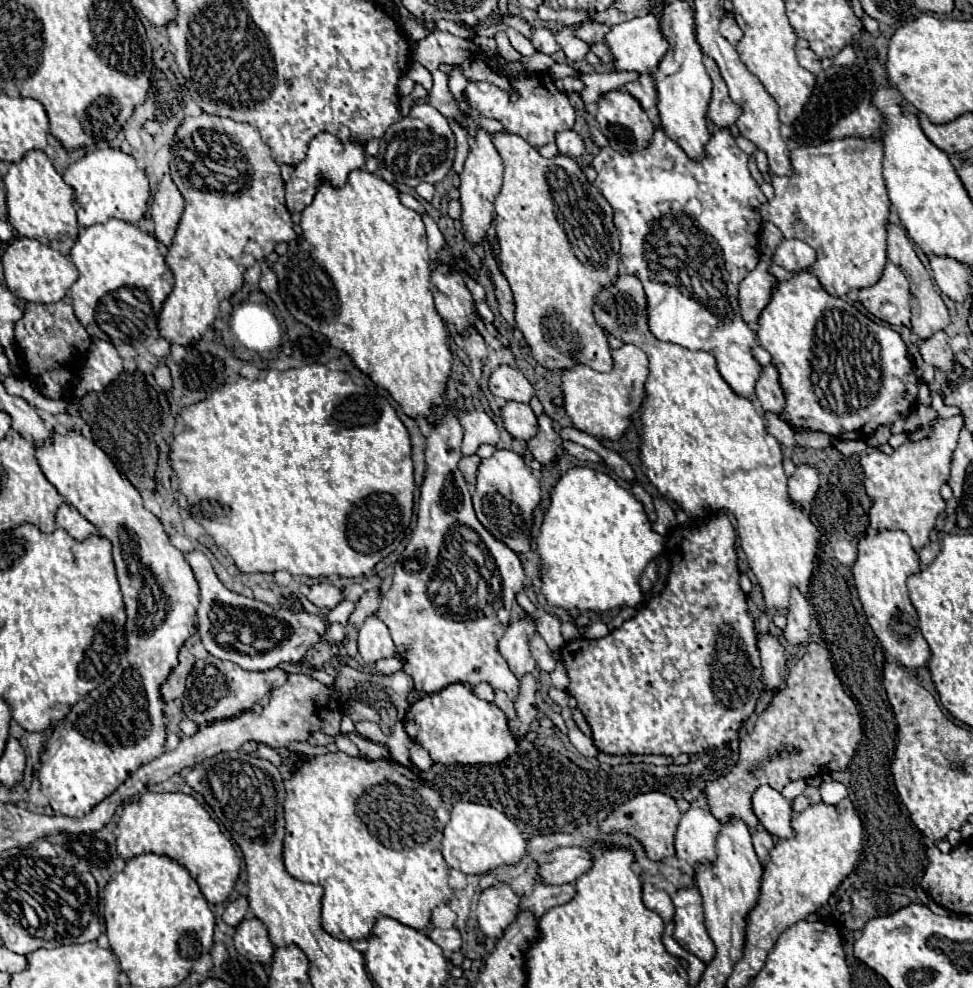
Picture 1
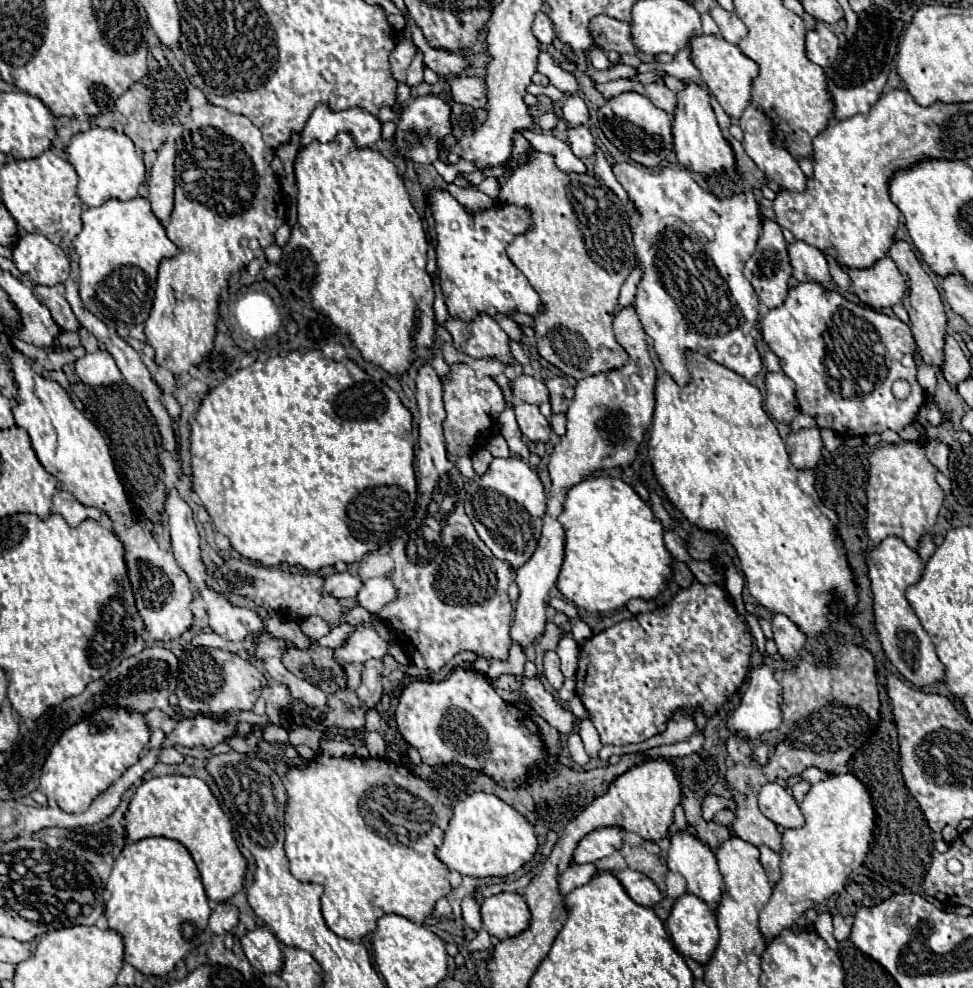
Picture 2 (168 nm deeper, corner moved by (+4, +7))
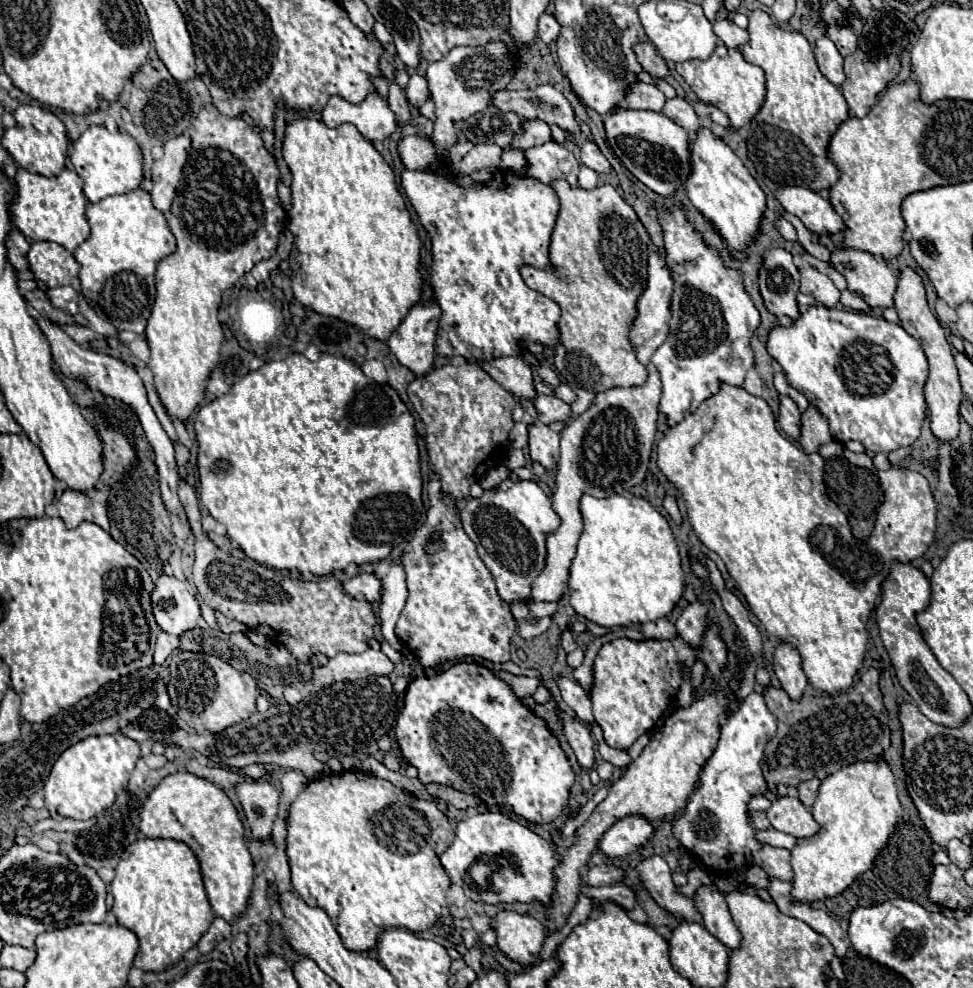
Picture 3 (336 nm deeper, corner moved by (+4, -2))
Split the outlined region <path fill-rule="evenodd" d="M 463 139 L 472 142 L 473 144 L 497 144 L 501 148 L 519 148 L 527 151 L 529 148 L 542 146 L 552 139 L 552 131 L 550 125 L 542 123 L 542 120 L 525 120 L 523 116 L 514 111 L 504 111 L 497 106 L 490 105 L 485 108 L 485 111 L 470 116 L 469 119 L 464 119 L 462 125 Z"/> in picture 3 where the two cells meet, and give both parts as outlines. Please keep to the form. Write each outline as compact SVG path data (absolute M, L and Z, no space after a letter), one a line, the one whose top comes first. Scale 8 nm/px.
M490 105L485 111L464 119L463 139L473 144L497 144L508 148L512 140L523 133L525 118L514 111L504 111Z
M525 120L524 131L517 135L513 140L511 147L527 151L529 148L542 146L552 139L550 125L542 123L542 120Z

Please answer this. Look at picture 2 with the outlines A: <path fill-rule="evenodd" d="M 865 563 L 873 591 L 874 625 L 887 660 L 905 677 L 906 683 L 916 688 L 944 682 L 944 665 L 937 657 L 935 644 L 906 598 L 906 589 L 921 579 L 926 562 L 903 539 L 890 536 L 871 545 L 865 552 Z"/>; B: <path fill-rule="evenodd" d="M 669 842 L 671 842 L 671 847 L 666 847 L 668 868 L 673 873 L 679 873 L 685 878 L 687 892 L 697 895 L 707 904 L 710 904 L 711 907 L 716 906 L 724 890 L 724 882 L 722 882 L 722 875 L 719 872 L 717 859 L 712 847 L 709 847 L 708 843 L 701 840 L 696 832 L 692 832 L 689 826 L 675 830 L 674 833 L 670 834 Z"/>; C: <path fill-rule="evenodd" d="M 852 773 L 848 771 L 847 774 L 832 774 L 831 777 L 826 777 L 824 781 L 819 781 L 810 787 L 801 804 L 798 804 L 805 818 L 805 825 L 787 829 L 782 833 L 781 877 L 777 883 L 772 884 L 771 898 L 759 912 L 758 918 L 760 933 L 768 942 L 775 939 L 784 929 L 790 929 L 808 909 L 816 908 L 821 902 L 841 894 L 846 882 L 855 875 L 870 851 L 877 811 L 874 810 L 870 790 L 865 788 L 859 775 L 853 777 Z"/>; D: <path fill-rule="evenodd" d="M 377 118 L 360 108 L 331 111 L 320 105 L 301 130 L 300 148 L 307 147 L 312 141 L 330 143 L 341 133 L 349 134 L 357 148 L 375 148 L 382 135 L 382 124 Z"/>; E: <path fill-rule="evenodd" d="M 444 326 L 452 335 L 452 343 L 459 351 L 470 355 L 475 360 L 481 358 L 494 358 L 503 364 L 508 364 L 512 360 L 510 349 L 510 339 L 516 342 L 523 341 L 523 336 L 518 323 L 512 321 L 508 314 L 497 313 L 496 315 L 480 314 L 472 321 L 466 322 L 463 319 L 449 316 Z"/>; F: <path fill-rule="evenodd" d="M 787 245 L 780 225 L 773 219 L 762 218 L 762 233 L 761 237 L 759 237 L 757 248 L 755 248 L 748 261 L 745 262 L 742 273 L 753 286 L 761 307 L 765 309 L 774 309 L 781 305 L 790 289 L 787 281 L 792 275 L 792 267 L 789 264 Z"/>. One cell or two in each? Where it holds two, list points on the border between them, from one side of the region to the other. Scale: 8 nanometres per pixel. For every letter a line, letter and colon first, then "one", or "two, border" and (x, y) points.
A: one
B: one
C: one
D: one
E: two, border (492, 315), (494, 321), (509, 340)
F: one

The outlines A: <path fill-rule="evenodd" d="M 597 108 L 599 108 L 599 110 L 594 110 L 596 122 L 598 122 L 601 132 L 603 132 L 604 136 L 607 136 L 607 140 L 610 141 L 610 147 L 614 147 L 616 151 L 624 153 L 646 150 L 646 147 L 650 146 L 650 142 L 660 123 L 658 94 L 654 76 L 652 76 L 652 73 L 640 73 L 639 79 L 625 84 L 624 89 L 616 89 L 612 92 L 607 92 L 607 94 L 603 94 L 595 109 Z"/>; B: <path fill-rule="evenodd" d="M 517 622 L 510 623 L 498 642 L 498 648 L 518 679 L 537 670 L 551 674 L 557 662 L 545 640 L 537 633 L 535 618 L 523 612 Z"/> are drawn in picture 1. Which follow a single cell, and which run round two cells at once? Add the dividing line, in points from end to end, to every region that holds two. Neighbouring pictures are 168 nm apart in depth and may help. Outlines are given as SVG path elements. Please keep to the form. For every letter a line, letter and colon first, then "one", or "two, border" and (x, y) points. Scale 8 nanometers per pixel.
A: two, border (623, 90), (628, 91), (637, 100), (650, 119), (657, 125)
B: two, border (536, 632), (529, 640), (529, 648), (537, 669)

